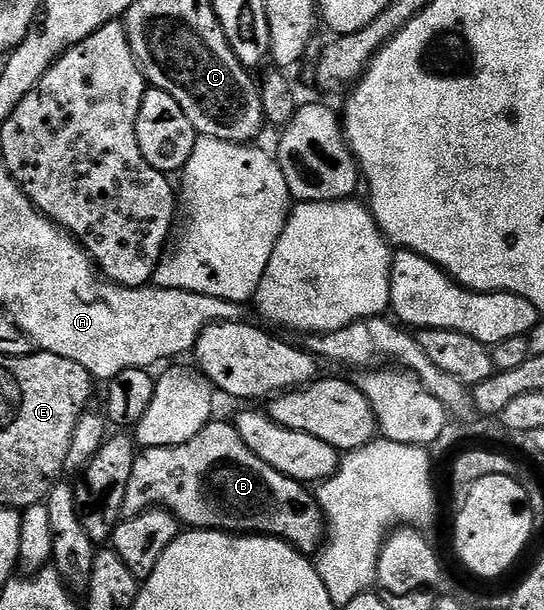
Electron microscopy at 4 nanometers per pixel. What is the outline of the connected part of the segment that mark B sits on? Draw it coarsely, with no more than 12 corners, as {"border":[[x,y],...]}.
{"border":[[219,418],[138,451],[121,515],[165,508],[193,530],[327,535],[306,485]]}

